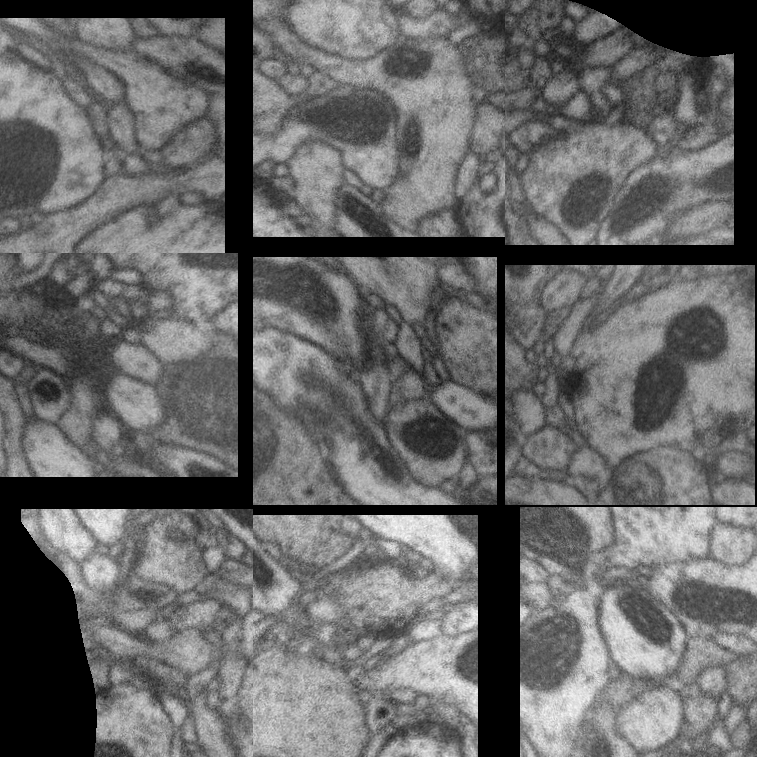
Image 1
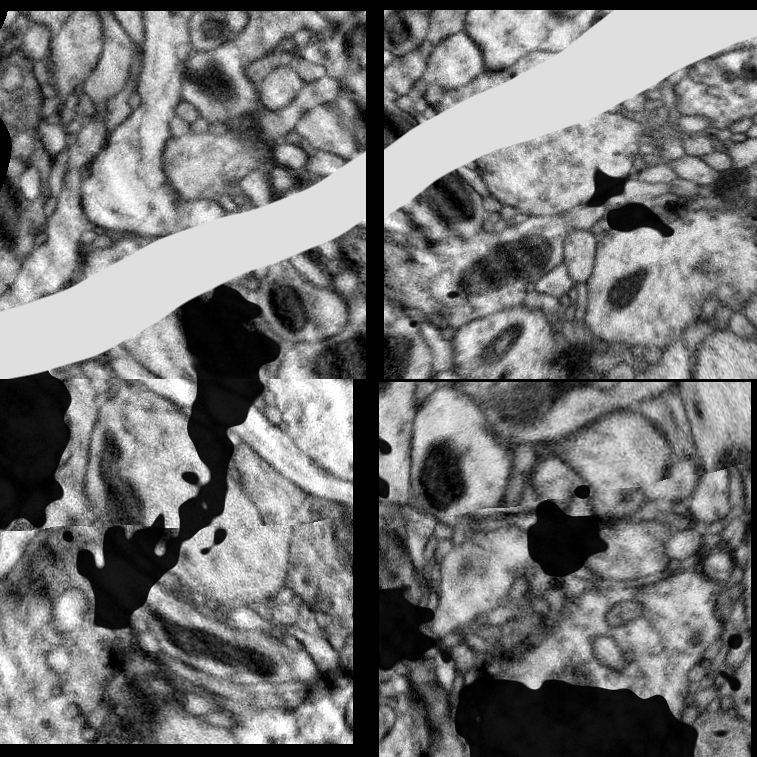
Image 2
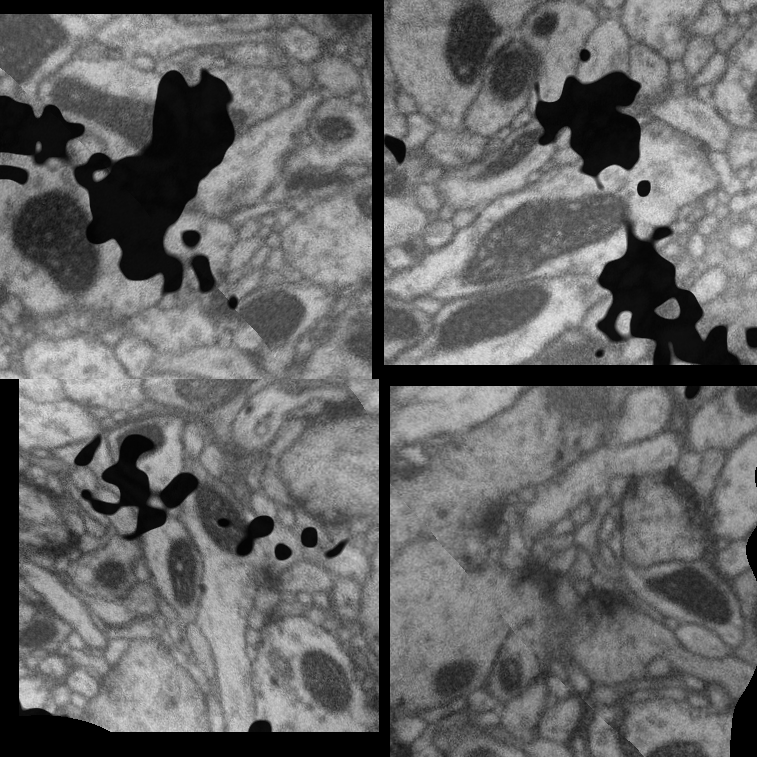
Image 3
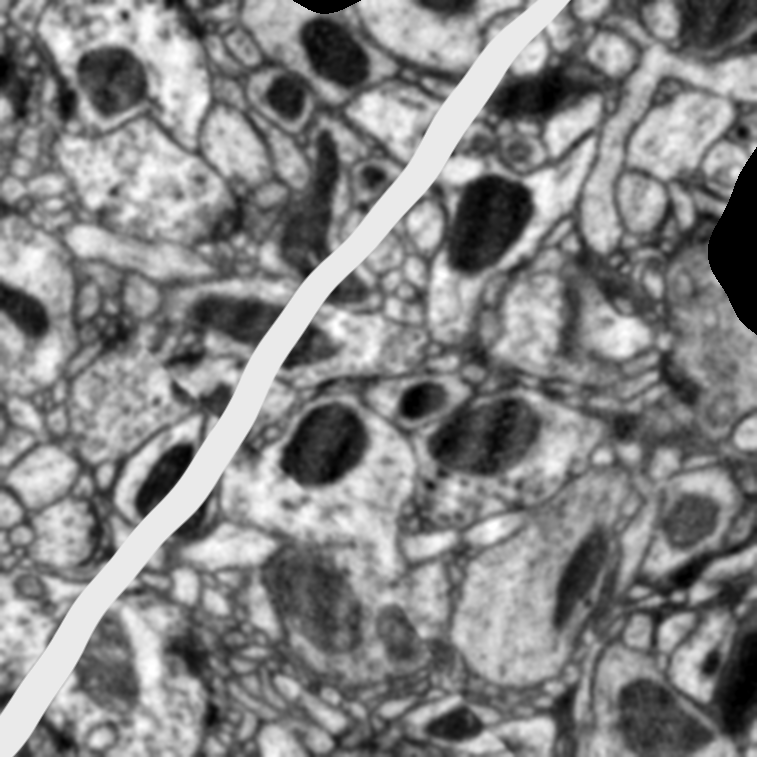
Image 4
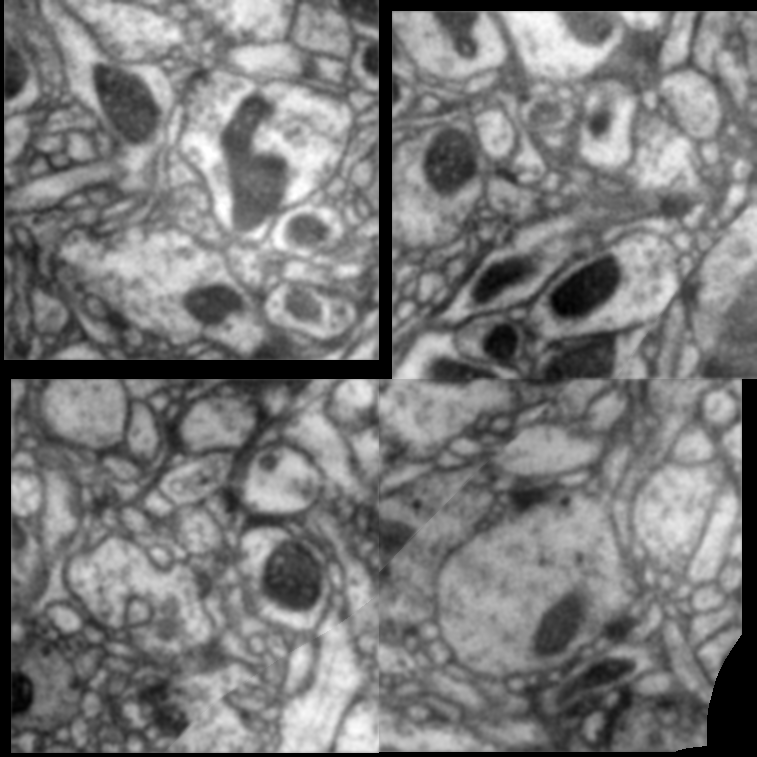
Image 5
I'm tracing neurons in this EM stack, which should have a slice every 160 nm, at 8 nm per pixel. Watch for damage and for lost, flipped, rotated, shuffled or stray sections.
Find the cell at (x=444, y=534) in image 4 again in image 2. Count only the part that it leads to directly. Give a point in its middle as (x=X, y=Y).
(x=279, y=449)

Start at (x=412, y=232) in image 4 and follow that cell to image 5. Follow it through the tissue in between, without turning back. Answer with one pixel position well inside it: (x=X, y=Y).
(x=495, y=137)

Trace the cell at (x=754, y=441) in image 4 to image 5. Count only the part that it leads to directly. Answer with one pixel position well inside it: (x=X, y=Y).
(x=715, y=408)

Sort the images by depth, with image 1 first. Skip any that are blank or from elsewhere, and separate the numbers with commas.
1, 3, 5, 2, 4

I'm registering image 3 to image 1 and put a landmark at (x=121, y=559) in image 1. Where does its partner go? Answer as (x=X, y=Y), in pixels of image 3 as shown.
(x=698, y=558)

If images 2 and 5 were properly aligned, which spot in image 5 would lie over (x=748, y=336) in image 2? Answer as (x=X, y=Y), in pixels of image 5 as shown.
(x=53, y=331)

